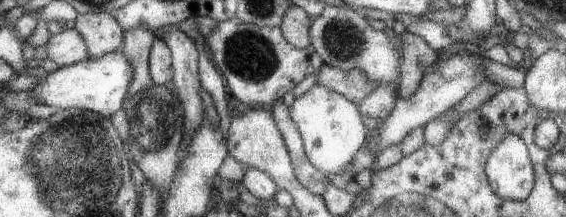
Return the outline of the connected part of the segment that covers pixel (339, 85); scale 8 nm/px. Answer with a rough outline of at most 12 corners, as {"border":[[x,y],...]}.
{"border":[[321,67],[316,84],[357,105],[378,85],[365,71]]}

